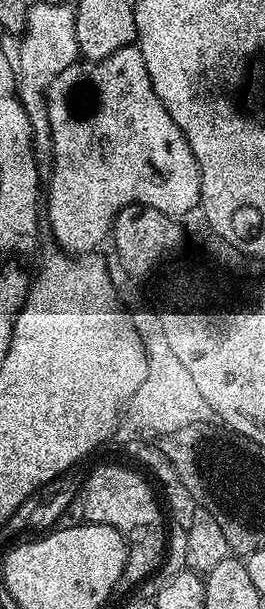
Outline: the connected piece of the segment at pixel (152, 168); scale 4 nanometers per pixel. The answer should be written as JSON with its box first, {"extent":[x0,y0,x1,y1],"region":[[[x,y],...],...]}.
{"extent":[46,45,200,256],"region":[[[139,45],[123,46],[110,56],[106,56],[97,62],[77,60],[66,72],[62,72],[53,80],[48,89],[48,119],[50,120],[50,132],[52,133],[52,160],[50,171],[52,175],[46,178],[46,202],[48,198],[48,226],[52,234],[61,242],[63,249],[73,256],[84,256],[92,250],[100,241],[107,239],[112,232],[112,222],[118,216],[118,212],[127,206],[149,206],[158,208],[158,212],[169,216],[180,216],[176,214],[188,214],[200,205],[200,169],[198,160],[178,124],[166,112],[162,100],[154,92],[150,84],[150,72],[146,72],[146,60],[142,56]]]}

